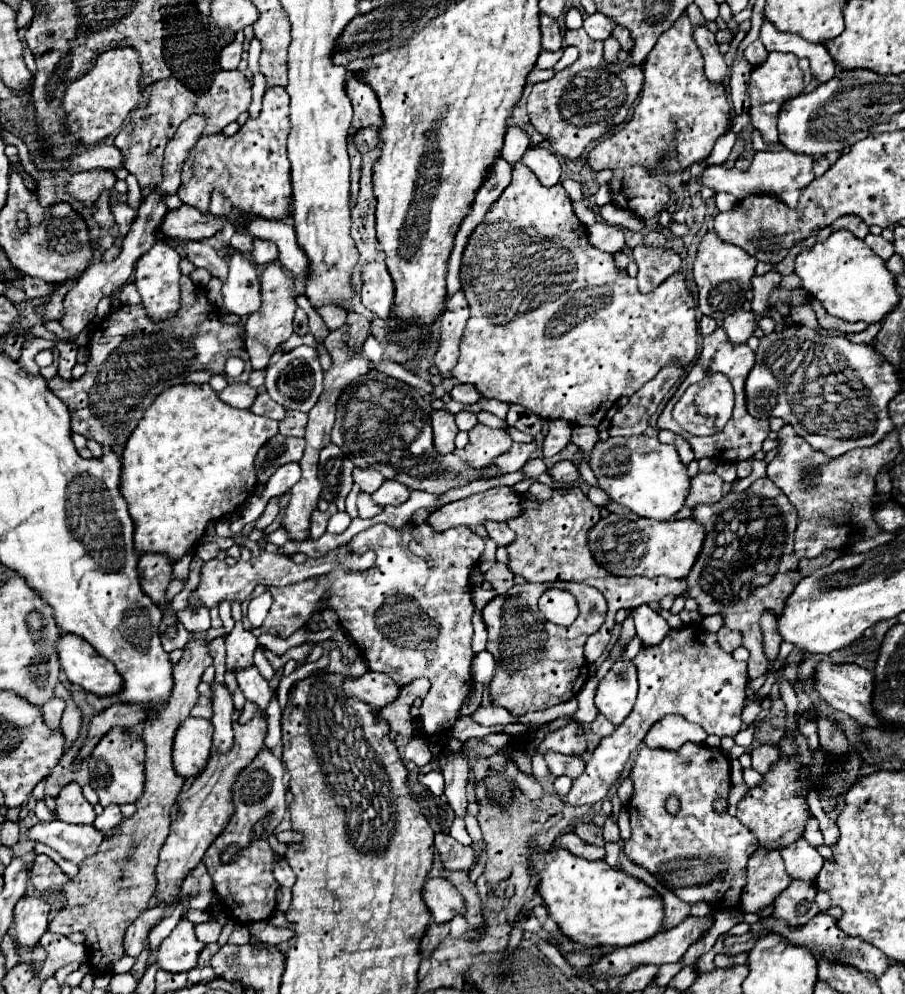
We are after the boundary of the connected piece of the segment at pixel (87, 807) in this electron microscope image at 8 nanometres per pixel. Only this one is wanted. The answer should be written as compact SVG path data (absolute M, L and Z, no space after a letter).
M67 783L55 801L57 801L55 813L61 821L81 823L81 825L93 823L93 819L95 819L93 805L83 797L81 787L77 783Z

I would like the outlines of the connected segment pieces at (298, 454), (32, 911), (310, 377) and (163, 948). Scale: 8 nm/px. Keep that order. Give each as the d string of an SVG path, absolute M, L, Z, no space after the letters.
M275 435L257 453L257 459L255 459L257 481L259 483L267 483L267 479L283 463L299 461L303 457L303 449L305 449L305 439L303 437L283 437L283 435Z
M21 897L13 911L13 927L15 927L15 941L23 949L33 949L41 935L47 931L49 923L49 905L41 897Z
M299 345L299 347L291 349L289 353L285 353L275 365L271 365L267 369L265 389L271 395L271 399L281 403L285 409L299 409L299 411L307 413L317 403L317 399L323 391L323 371L321 371L321 365L317 359L317 351L313 347Z
M181 917L177 927L171 931L171 935L163 939L163 943L157 949L157 961L155 961L159 969L179 973L179 971L189 971L191 967L195 967L197 955L203 943L195 939L193 927L195 925L191 921Z

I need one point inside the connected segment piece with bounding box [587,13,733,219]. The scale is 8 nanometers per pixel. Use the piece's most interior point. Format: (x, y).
(680, 111)

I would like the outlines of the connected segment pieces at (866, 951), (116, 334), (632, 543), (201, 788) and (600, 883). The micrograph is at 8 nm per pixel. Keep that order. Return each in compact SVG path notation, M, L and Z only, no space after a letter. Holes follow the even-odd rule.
M817 915L807 925L799 927L799 929L791 929L781 919L779 921L775 921L775 919L763 919L761 923L751 925L753 933L761 933L763 929L779 933L781 937L787 937L795 945L805 945L807 949L811 949L813 955L815 953L823 953L827 959L833 959L837 963L853 965L853 967L857 967L861 971L871 971L875 975L883 975L883 967L887 967L887 955L883 955L879 949L871 947L869 943L863 943L861 939L855 939L855 937L849 937L847 933L843 933L839 927L835 927L835 919L831 915Z
M181 275L181 307L173 317L153 321L141 303L121 305L93 331L89 339L91 357L87 361L87 373L79 379L61 379L55 375L47 385L67 405L73 433L93 439L99 445L125 445L147 407L163 389L183 383L183 377L197 369L223 373L227 357L241 357L247 361L247 351L239 337L241 329L241 323L221 323L219 311L207 303L203 289L193 285L187 275ZM203 335L213 335L219 341L219 349L211 355L209 363L201 363L197 357L195 343Z
M645 517L637 519L617 519L613 523L605 523L603 519L593 525L587 533L589 537L589 549L595 557L595 561L617 577L633 577L633 575L645 575L645 577L673 577L683 579L693 563L695 555L699 555L699 547L703 545L703 525L699 525L693 519L681 519L681 521L653 521Z
M259 711L249 723L239 725L233 723L235 731L235 743L227 755L215 755L215 759L209 759L203 773L195 777L195 783L187 787L177 801L177 817L171 823L171 833L161 849L159 865L157 865L157 897L159 901L171 901L173 895L179 891L181 881L185 875L203 859L207 847L213 843L213 839L223 831L223 827L229 823L233 815L231 805L231 785L235 781L235 775L255 757L255 753L263 747L267 721L265 715Z
M553 847L533 859L533 869L539 873L539 893L545 899L547 911L561 931L587 947L623 947L657 935L663 927L665 907L661 895L627 875L621 869L609 867L605 861L587 861L571 855L567 849Z

